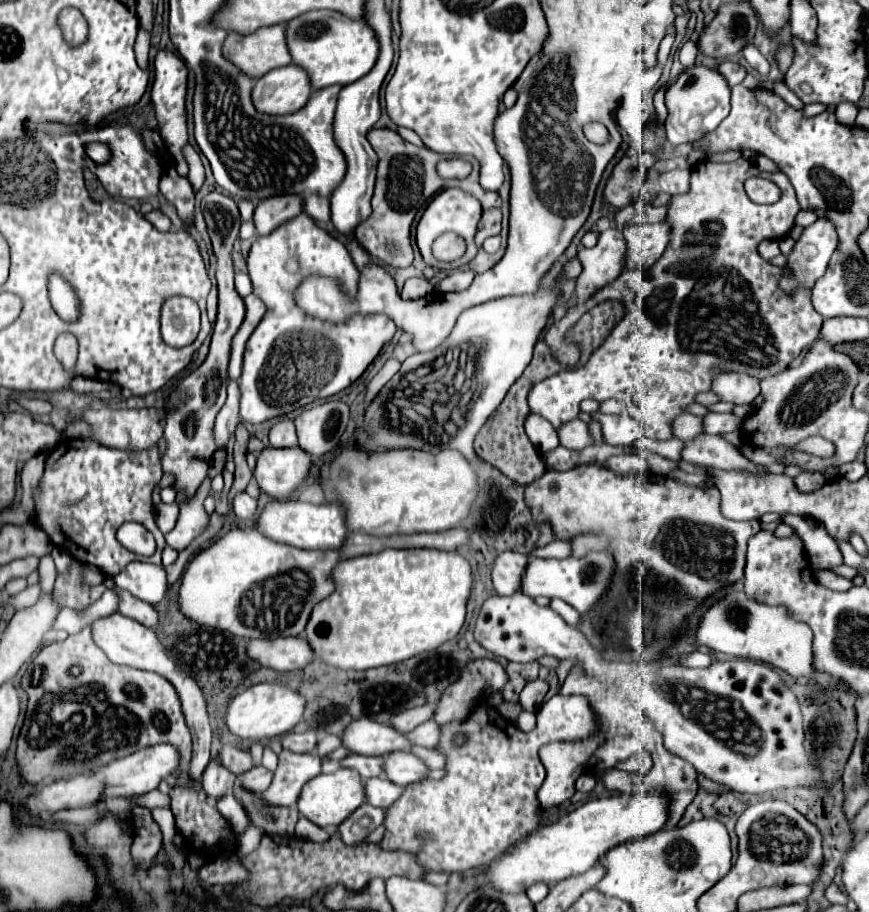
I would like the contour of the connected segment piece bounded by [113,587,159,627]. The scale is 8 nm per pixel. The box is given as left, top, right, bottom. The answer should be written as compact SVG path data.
M113 587L113 591L119 597L119 613L121 615L139 621L145 627L155 627L159 623L159 615L157 615L157 611L153 611L153 607L149 603L133 597L129 591L123 591L119 587Z

